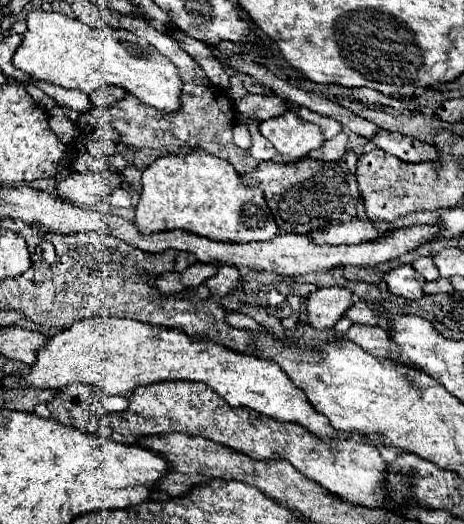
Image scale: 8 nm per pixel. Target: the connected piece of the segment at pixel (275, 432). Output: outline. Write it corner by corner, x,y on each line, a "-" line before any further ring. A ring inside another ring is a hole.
163,380
149,386
139,386
133,390
127,410
107,414
107,418
113,432
119,432
131,440
167,432
183,432
191,436
205,436
255,460
283,458
331,494
367,508
379,500
379,490
383,486
385,460
379,456
377,448
363,442
363,438
317,438
313,432
295,422
279,422
275,418
261,416
251,408
231,408
209,386
197,382

